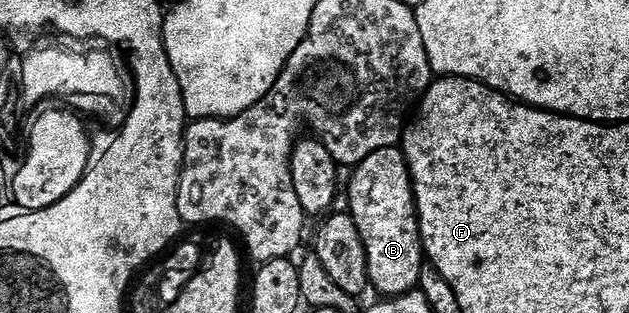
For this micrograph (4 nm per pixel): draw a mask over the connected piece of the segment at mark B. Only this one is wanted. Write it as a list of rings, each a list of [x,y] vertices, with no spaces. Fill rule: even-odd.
[[[399,146],[373,149],[361,159],[355,160],[352,176],[348,179],[348,204],[346,210],[351,215],[358,229],[358,237],[362,237],[362,245],[366,249],[366,269],[368,281],[373,288],[377,287],[384,297],[400,295],[404,291],[413,290],[420,281],[420,268],[425,262],[424,252],[420,246],[420,230],[416,220],[416,202],[412,196],[412,178],[408,175],[408,166],[404,160],[404,152]]]

